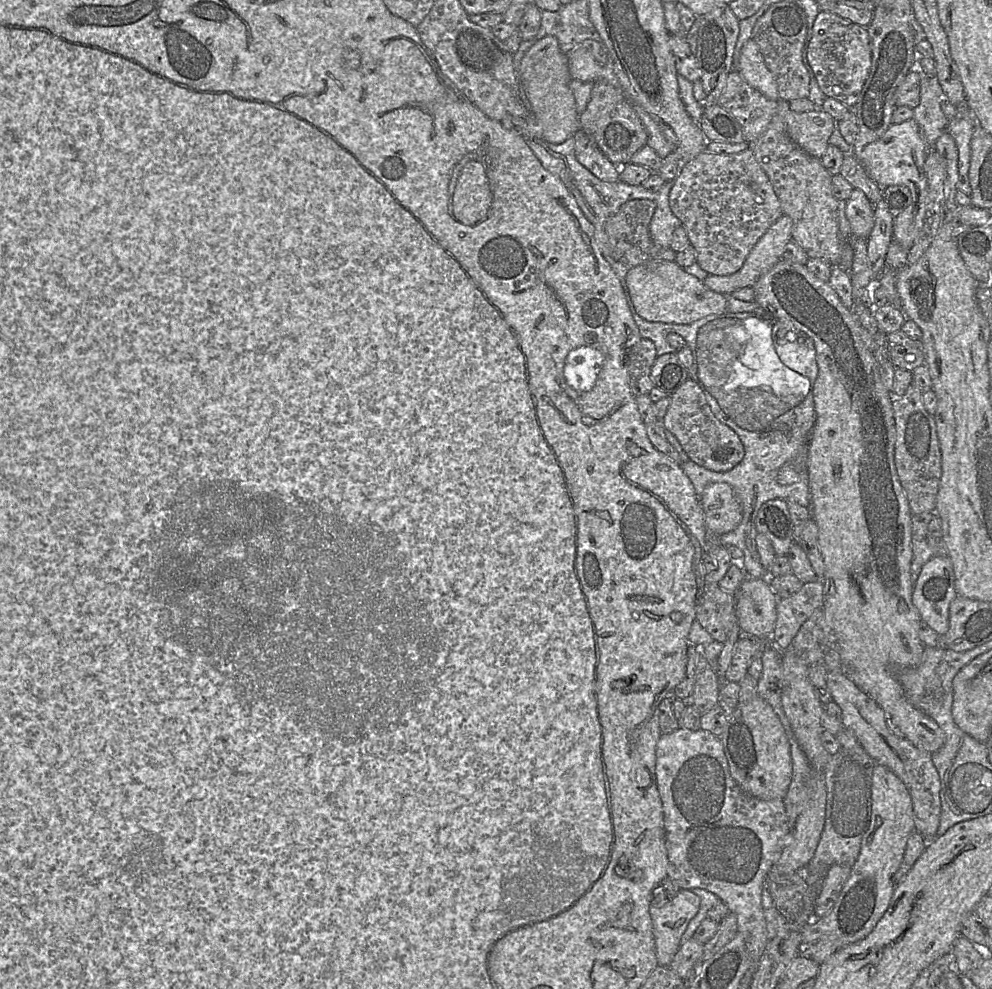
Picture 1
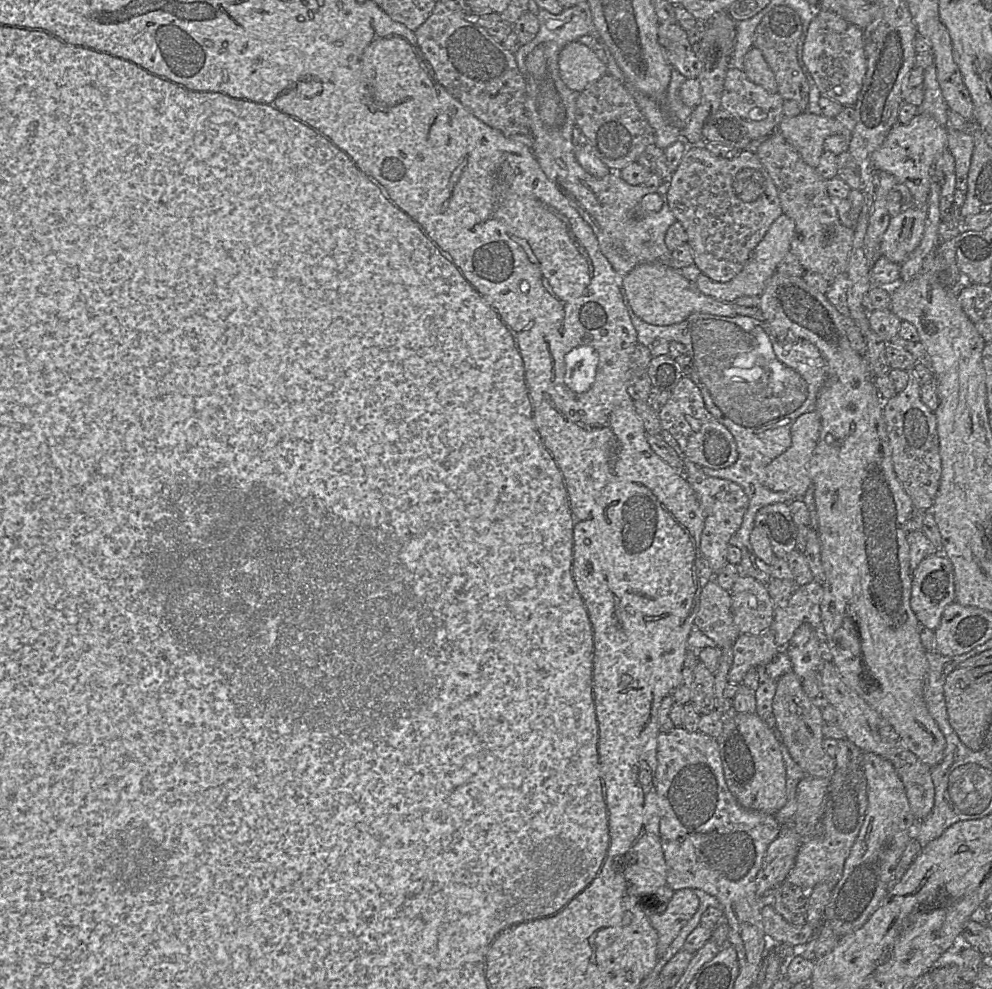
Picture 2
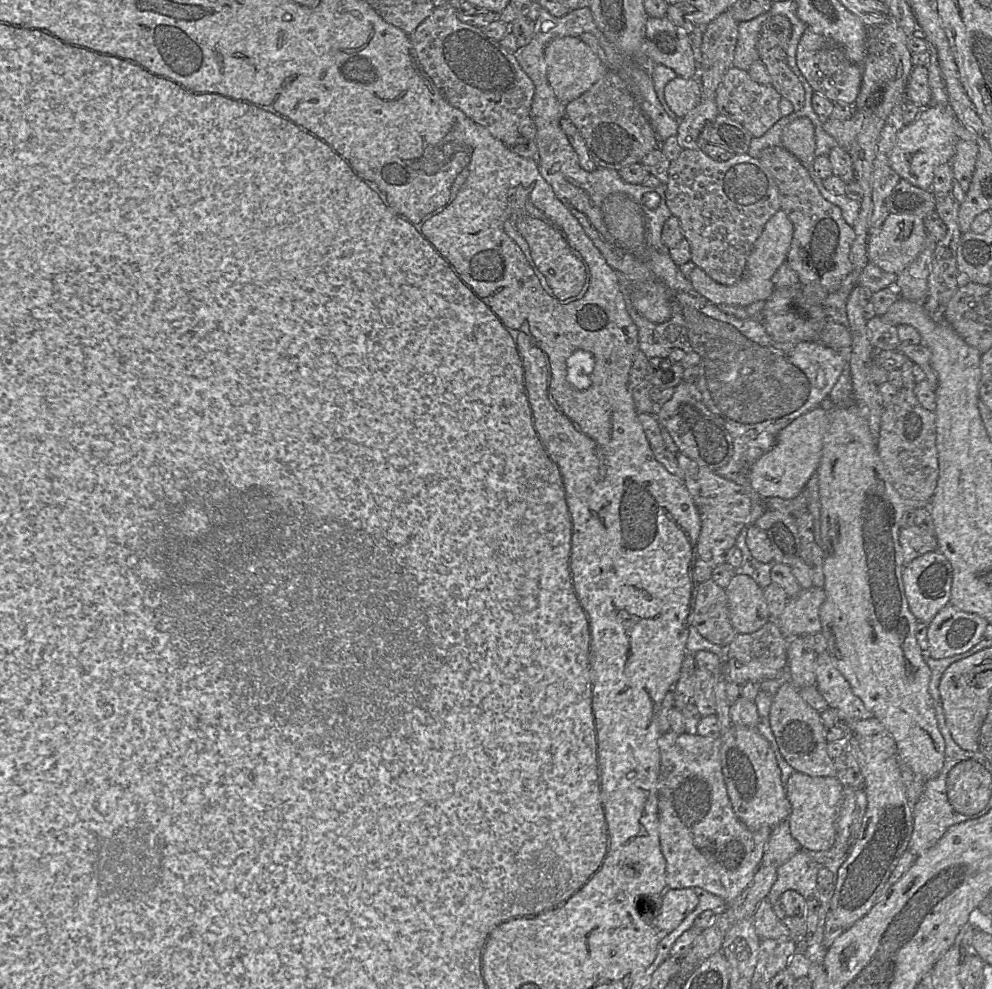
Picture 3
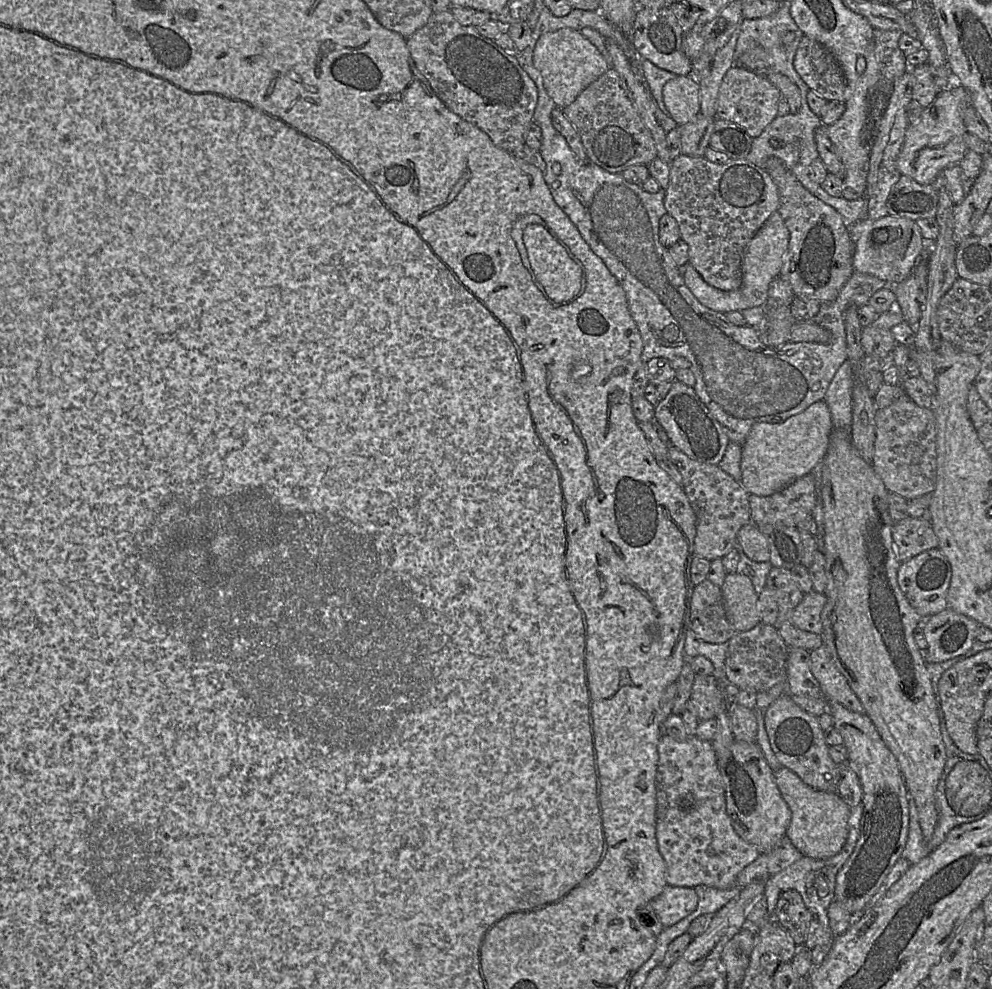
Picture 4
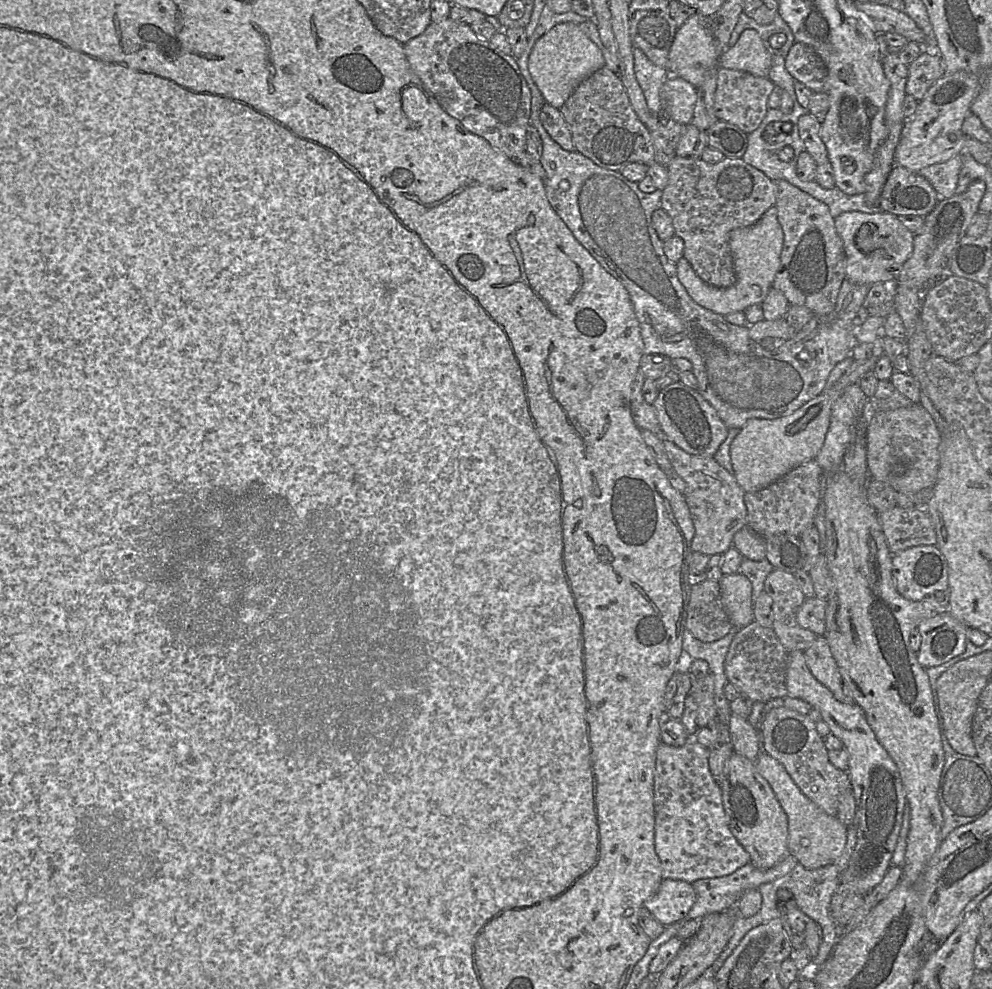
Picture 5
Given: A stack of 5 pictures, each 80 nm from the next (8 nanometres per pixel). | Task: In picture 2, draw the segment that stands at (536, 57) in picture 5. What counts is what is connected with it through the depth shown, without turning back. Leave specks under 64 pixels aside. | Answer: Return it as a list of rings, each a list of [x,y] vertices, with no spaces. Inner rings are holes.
[[[576,41],[567,44],[558,58],[560,78],[572,91],[581,93],[608,74],[608,69],[595,53]]]

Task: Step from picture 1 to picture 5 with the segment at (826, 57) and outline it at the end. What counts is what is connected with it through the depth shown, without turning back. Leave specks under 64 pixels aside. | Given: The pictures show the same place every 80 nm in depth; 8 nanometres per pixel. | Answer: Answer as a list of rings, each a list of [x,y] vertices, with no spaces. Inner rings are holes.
[[[795,42],[785,60],[787,71],[814,93],[828,92],[828,71],[822,58],[809,45]]]

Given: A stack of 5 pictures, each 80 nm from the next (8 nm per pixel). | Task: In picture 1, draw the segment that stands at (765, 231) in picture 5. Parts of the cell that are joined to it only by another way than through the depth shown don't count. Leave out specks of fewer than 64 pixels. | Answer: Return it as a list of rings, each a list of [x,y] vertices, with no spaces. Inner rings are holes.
[[[782,214],[757,241],[740,270],[730,275],[709,274],[703,283],[725,296],[744,287],[753,287],[764,273],[782,259],[785,247],[792,239],[792,226],[791,217]]]

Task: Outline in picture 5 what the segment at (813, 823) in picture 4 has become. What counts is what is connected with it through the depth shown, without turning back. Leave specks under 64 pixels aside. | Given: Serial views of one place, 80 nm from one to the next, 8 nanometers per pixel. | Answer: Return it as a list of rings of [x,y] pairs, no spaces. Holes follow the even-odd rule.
[[[766,752],[755,760],[759,774],[769,783],[788,819],[788,851],[798,863],[809,870],[832,864],[846,846],[847,827],[837,816],[828,815],[809,800],[794,783],[785,768]]]

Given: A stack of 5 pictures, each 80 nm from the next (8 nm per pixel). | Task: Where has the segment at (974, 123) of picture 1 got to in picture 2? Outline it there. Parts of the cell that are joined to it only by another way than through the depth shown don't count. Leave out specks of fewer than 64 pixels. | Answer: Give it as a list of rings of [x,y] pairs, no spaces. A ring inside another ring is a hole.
[[[948,128],[947,149],[955,159],[956,187],[963,192],[967,192],[968,173],[974,150],[972,132],[961,132]]]

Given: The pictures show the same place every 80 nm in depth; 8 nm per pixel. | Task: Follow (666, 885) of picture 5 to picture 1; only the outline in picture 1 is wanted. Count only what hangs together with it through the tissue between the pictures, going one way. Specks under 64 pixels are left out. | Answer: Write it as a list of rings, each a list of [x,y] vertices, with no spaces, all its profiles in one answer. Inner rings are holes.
[[[681,889],[663,907],[650,907],[658,965],[668,967],[681,946],[681,937],[700,909],[700,898]]]

